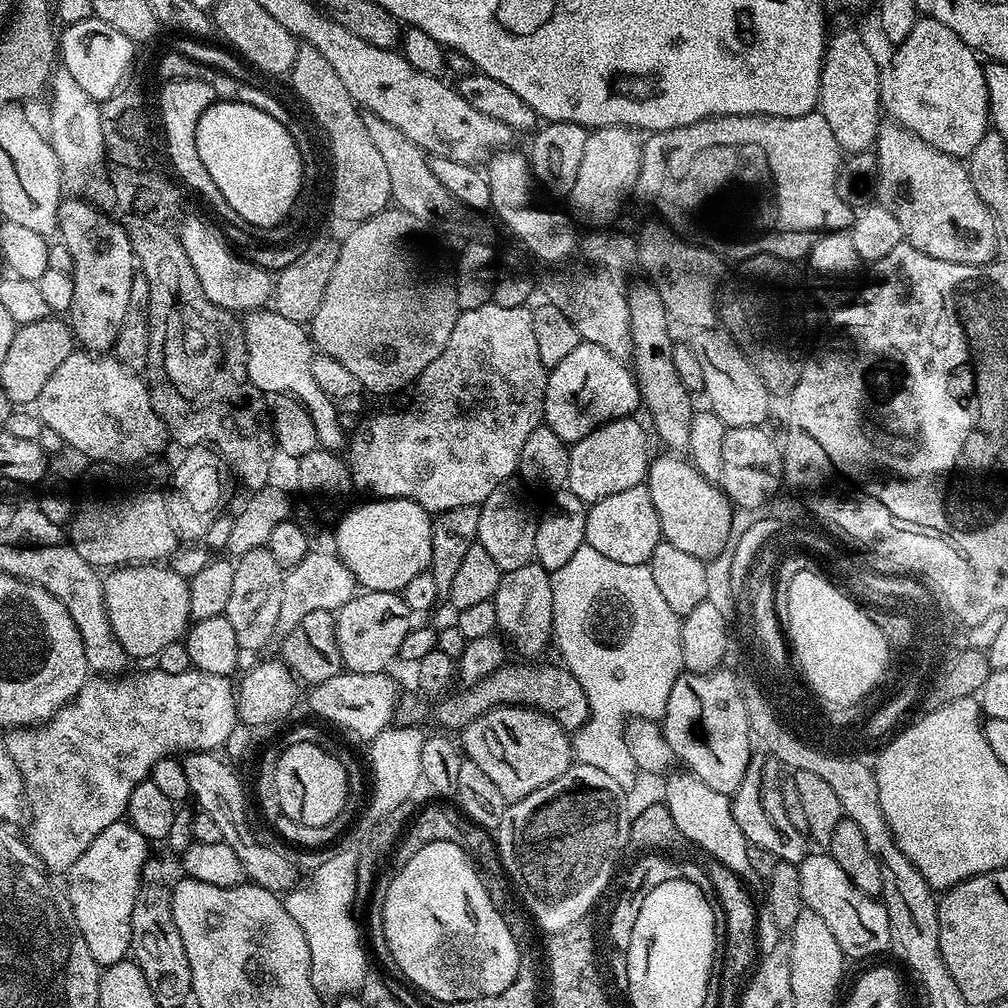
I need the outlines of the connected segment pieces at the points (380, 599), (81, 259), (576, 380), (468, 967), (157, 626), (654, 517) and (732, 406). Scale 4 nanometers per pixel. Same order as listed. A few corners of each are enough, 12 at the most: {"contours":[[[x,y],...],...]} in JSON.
{"contours":[[[361,591],[335,613],[340,663],[383,672],[414,614],[399,592]],[[83,198],[60,201],[75,343],[107,353],[130,299],[128,231]],[[581,342],[549,371],[543,423],[571,446],[641,404],[633,369]],[[454,842],[386,890],[398,972],[444,1004],[502,994],[518,946]],[[111,569],[108,622],[129,658],[159,657],[192,620],[188,580]],[[647,483],[588,505],[584,543],[626,566],[661,539]],[[700,326],[690,341],[703,395],[724,427],[767,425],[773,393],[737,337]]]}

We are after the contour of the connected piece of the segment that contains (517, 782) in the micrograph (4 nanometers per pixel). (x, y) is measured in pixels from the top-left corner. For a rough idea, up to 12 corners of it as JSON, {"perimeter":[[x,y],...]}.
{"perimeter":[[492,708],[462,752],[508,802],[574,763],[569,733],[532,708]]}

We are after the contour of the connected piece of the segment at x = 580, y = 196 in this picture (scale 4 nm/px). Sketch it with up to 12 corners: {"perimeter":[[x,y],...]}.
{"perimeter":[[591,129],[571,211],[608,223],[633,195],[637,129]]}

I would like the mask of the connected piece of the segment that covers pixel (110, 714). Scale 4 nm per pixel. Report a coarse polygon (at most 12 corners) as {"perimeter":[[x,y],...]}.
{"perimeter":[[227,676],[84,683],[2,742],[53,873],[173,754],[223,749]]}

